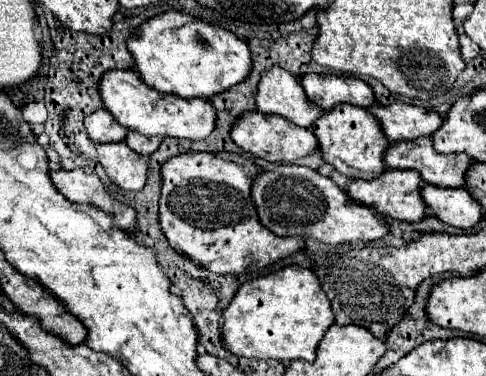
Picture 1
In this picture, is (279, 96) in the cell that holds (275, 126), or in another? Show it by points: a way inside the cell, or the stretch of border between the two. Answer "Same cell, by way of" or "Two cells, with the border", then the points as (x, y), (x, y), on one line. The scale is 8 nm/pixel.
Two cells, with the border (257, 111), (265, 115), (281, 116), (282, 118), (290, 120), (290, 122), (293, 122), (294, 124), (301, 126), (302, 128), (310, 129)

